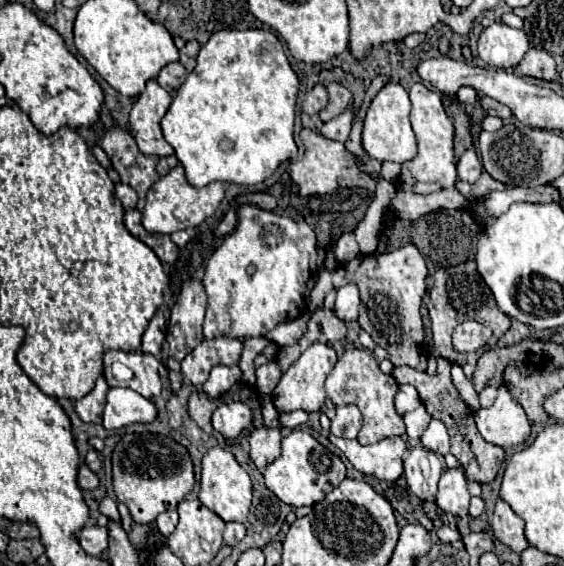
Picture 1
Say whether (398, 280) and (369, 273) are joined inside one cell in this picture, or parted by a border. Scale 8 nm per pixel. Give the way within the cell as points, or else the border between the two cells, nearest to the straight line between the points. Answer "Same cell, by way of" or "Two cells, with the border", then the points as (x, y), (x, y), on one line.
Same cell, by way of (384, 274)

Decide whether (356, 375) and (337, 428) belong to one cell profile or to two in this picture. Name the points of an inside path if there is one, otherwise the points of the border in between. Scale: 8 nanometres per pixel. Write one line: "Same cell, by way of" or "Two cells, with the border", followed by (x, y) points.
Two cells, with the border (336, 406), (345, 406), (349, 404), (356, 405), (359, 408), (359, 411), (362, 415), (362, 427), (359, 431), (359, 434), (357, 435), (357, 438)

